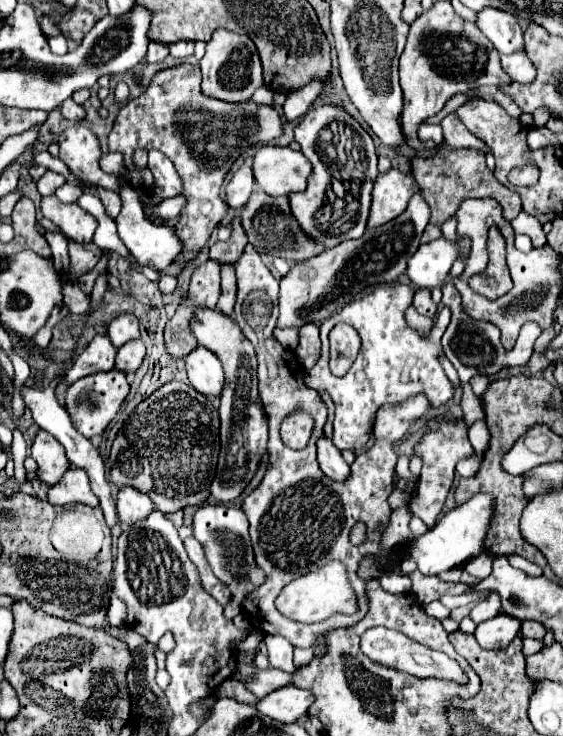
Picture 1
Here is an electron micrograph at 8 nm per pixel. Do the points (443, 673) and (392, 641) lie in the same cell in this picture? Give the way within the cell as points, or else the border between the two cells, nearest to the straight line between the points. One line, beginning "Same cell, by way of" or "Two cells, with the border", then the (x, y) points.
Same cell, by way of (417, 669)

